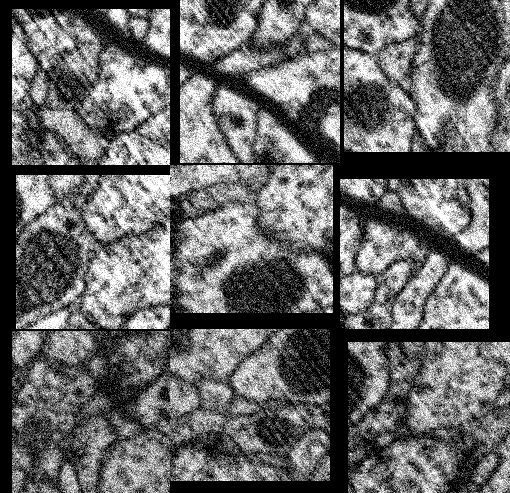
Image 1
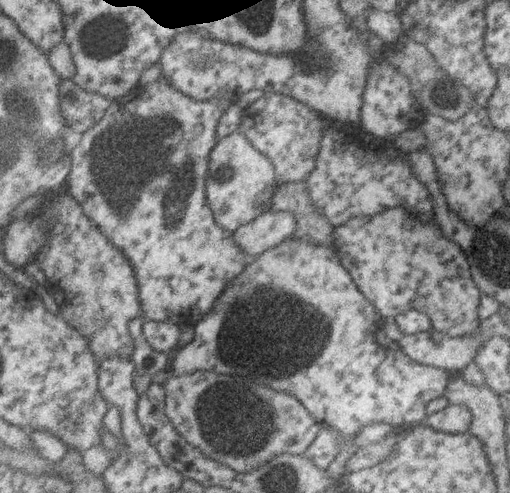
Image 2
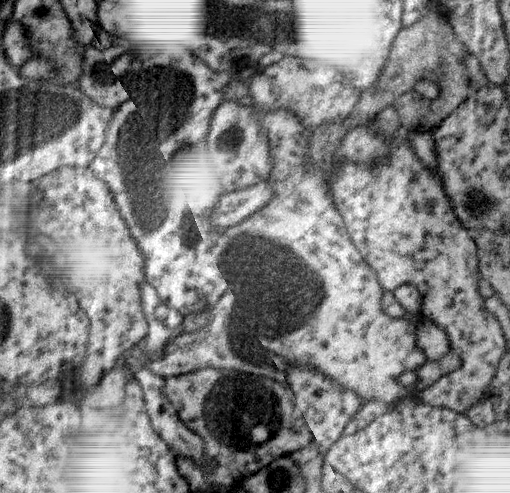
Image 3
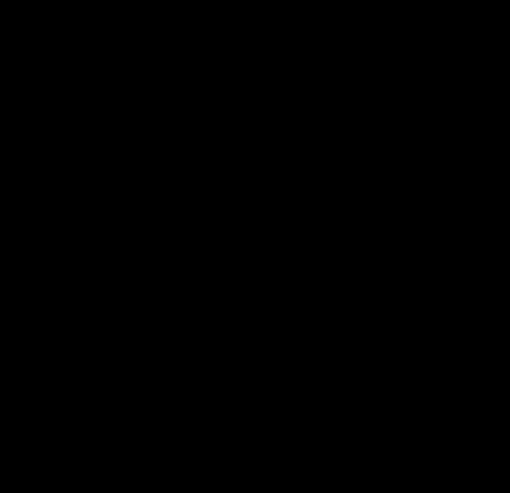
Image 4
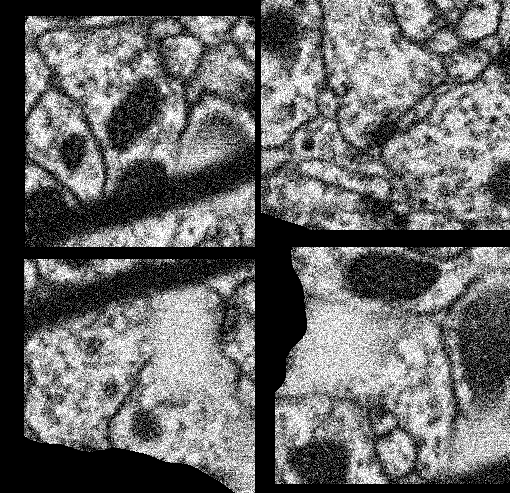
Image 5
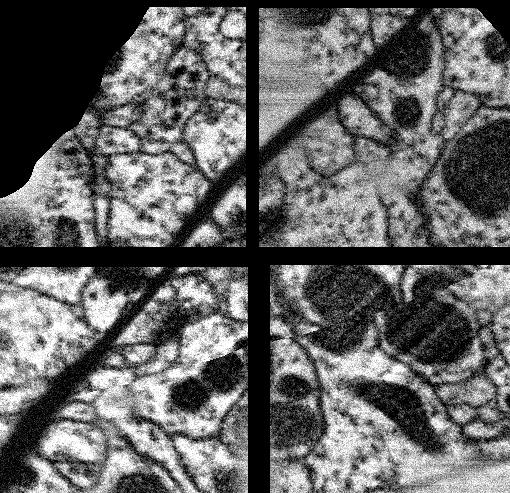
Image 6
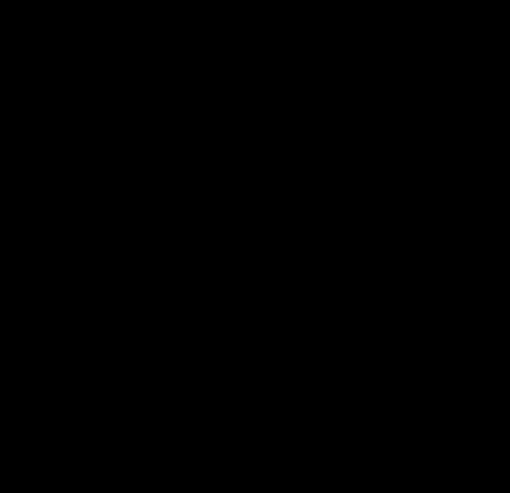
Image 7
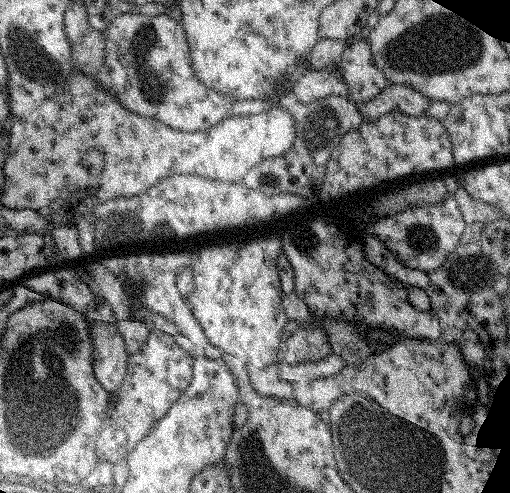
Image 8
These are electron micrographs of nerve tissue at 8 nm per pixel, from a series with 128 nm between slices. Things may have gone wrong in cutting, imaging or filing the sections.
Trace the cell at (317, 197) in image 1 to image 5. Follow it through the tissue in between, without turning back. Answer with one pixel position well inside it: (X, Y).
(490, 338)

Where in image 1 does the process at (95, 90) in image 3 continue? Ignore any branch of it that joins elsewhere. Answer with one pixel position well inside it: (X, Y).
(396, 58)

